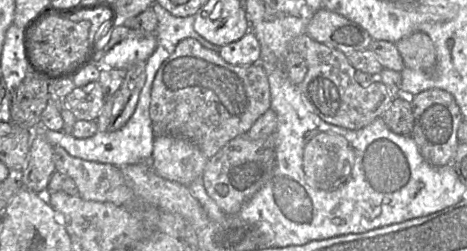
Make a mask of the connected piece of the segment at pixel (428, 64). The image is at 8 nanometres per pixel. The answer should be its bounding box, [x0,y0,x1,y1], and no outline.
[395,32,437,73]

